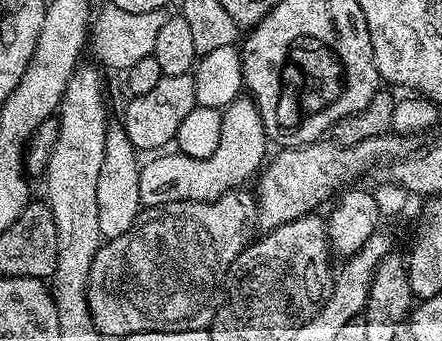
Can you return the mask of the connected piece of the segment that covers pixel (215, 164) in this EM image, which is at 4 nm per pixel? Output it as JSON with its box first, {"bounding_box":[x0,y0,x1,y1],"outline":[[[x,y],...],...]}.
{"bounding_box":[140,98,269,208],"outline":[[[238,98],[222,109],[221,142],[217,150],[204,160],[189,160],[167,154],[155,154],[144,163],[140,170],[140,202],[148,208],[160,208],[169,202],[182,200],[215,200],[218,196],[238,189],[245,180],[264,167],[268,159],[269,141],[267,131],[259,117],[255,101],[250,98]]]}

